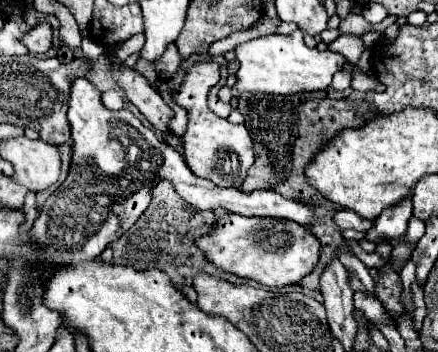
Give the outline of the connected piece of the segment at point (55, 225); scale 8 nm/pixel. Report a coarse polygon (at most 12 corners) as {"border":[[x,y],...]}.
{"border":[[87,78],[71,82],[71,166],[31,228],[45,264],[97,258],[171,180],[197,210],[311,228],[271,190],[195,176]]}

